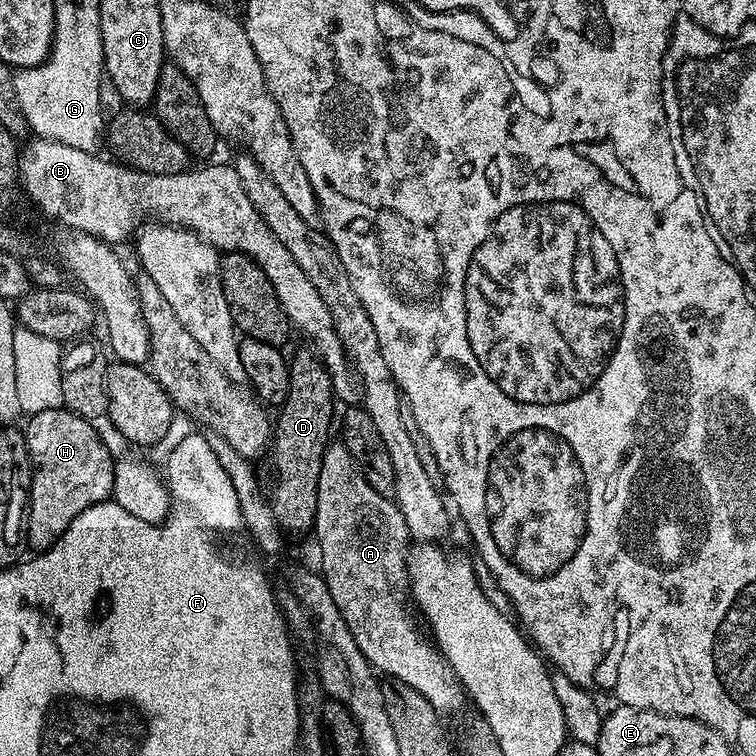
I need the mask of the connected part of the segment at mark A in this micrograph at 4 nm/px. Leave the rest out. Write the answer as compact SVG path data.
M342 442L329 443L322 458L314 537L321 547L320 572L325 584L371 667L418 690L437 713L460 708L464 700L466 704L466 693L454 670L435 643L416 629L417 617L410 607L410 535L406 518L395 499L378 494L366 482Z

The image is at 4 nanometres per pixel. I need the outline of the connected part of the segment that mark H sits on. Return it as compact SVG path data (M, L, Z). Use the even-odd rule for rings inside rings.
M61 406L50 410L42 410L38 414L28 416L26 422L28 422L28 425L23 425L22 431L32 459L32 489L28 492L28 511L26 513L26 544L29 549L43 550L52 546L53 542L66 530L66 526L70 526L70 522L74 522L74 518L78 518L78 514L82 514L82 510L90 510L90 506L103 504L111 497L115 476L114 455L112 456L111 450L104 445L104 440L100 437L99 430L96 429L97 425L91 420L74 414L66 407Z

